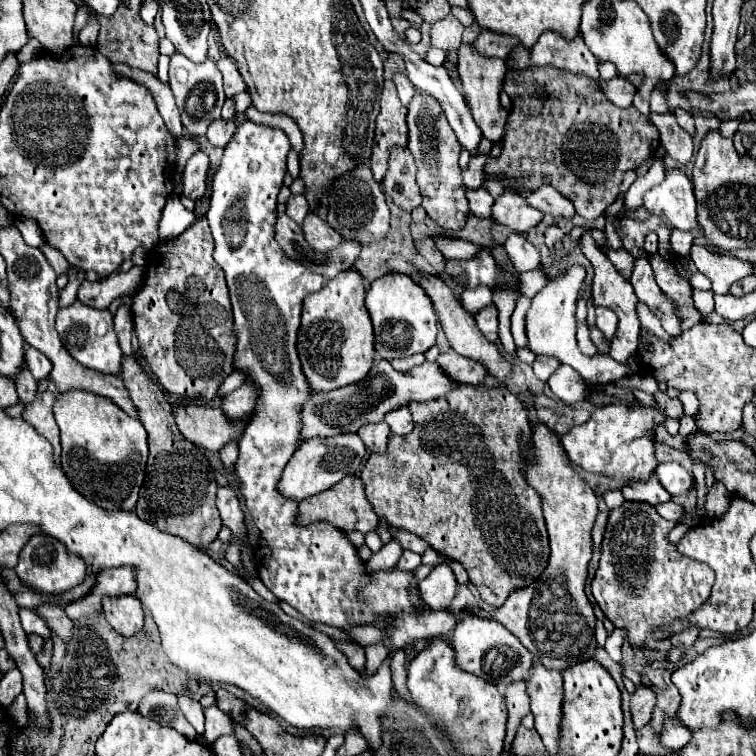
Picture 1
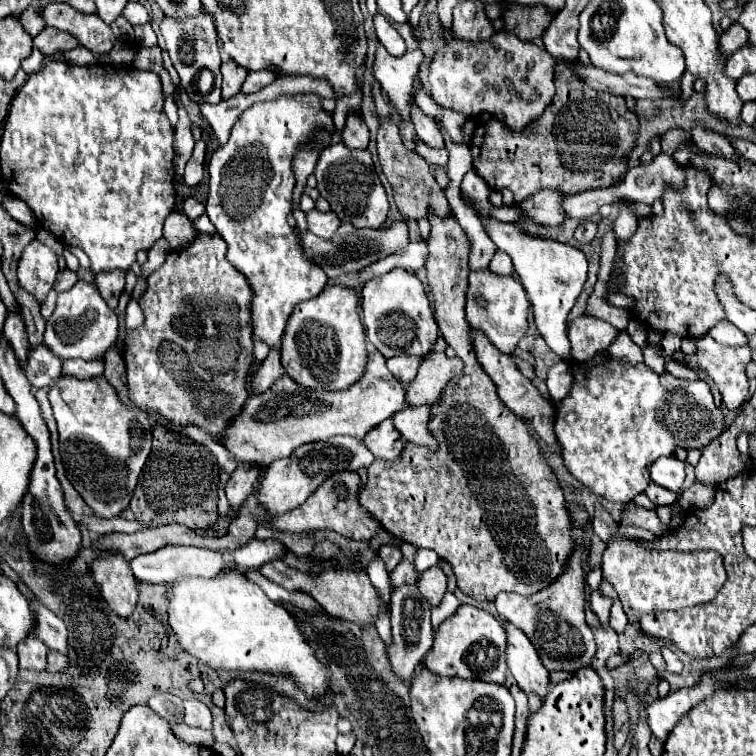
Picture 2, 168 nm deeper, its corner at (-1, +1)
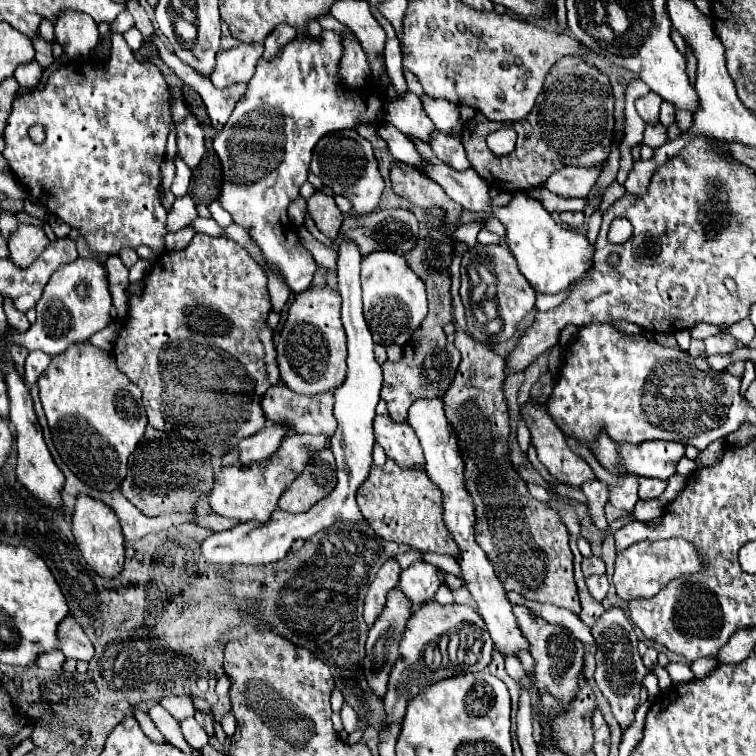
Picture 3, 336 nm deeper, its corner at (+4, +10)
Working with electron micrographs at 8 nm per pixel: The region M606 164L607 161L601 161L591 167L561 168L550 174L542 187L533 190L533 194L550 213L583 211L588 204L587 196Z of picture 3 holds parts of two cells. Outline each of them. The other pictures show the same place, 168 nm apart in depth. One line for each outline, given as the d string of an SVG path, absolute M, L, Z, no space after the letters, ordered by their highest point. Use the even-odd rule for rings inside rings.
M601 161L591 167L561 168L561 170L550 174L550 178L544 182L543 186L550 192L555 192L555 194L566 198L586 199L590 190L595 187L597 178L606 164L607 161Z
M544 186L534 189L533 194L541 204L548 210L548 212L563 213L563 211L583 211L588 204L588 199L583 198L566 198L550 192Z

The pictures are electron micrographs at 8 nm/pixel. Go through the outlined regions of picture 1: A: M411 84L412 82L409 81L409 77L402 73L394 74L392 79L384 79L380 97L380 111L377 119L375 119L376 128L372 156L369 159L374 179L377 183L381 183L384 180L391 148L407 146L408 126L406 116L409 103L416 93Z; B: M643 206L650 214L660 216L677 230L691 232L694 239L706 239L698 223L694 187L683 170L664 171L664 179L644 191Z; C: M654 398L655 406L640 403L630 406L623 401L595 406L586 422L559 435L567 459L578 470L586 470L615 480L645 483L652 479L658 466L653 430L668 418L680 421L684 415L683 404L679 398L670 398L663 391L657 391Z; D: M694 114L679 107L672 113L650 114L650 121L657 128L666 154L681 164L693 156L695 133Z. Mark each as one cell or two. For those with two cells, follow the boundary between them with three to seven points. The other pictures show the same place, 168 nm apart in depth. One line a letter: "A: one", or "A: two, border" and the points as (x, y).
A: two, border (392, 79), (398, 98), (407, 107)
B: one
C: one
D: two, border (674, 114), (676, 121), (692, 137)

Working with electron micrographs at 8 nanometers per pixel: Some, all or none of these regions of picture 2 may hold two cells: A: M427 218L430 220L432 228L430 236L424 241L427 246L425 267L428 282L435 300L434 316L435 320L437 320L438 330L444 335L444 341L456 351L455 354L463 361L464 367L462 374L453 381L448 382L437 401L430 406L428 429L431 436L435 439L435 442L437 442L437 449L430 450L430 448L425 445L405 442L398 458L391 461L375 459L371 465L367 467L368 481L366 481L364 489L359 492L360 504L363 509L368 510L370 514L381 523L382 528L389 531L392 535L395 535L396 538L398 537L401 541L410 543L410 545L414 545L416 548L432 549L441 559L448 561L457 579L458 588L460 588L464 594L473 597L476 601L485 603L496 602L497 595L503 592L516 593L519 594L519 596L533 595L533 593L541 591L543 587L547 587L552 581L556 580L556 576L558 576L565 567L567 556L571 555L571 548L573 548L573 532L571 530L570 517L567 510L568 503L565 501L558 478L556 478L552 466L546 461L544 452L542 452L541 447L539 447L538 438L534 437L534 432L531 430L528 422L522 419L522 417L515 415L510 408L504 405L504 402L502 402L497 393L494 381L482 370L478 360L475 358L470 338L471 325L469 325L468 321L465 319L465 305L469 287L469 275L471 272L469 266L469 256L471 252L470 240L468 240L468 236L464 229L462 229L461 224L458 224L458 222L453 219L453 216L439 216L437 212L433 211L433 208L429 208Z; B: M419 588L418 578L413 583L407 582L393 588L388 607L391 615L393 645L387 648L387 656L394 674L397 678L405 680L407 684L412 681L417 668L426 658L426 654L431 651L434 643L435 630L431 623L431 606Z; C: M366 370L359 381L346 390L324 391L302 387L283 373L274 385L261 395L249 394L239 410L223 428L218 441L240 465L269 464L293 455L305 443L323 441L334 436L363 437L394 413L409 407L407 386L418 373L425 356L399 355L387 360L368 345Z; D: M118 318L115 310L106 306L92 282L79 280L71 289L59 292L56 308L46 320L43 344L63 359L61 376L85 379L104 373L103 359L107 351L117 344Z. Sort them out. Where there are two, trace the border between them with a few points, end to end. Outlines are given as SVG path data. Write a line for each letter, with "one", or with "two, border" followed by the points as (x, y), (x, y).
A: one
B: one
C: two, border (387, 360), (386, 366), (406, 386)
D: two, border (63, 360), (79, 357), (85, 360), (102, 361)

